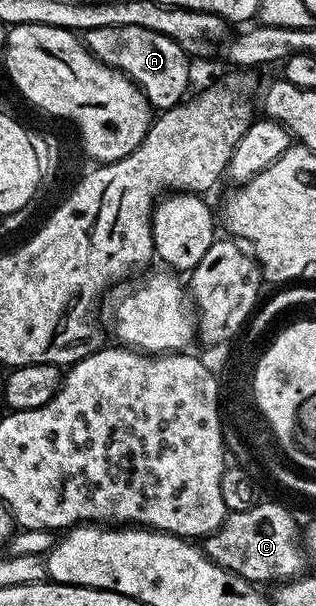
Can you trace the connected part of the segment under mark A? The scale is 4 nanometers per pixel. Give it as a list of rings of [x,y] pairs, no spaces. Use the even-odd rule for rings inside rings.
[[[100,26],[100,30],[84,33],[84,43],[100,62],[130,77],[148,98],[151,109],[165,110],[181,104],[191,91],[191,57],[175,40],[156,34],[156,30],[146,30],[144,26]]]

